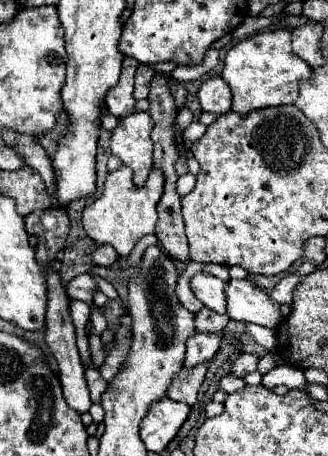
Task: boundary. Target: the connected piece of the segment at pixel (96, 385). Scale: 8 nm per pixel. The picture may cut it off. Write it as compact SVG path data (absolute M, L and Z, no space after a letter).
M86 368L84 376L87 379L87 387L91 391L91 401L101 403L101 395L107 391L109 383L103 379L98 369Z

